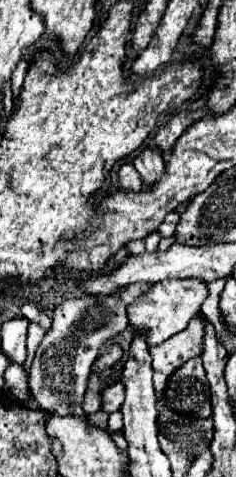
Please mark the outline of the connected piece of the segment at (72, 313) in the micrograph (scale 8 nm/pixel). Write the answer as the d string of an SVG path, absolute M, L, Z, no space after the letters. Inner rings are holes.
M90 296L90 298L64 300L56 308L52 316L52 328L40 342L34 362L30 366L28 382L32 396L36 398L40 408L62 416L66 414L86 416L86 412L82 410L82 402L92 364L98 358L98 350L126 326L128 326L126 306L118 302L118 298Z

